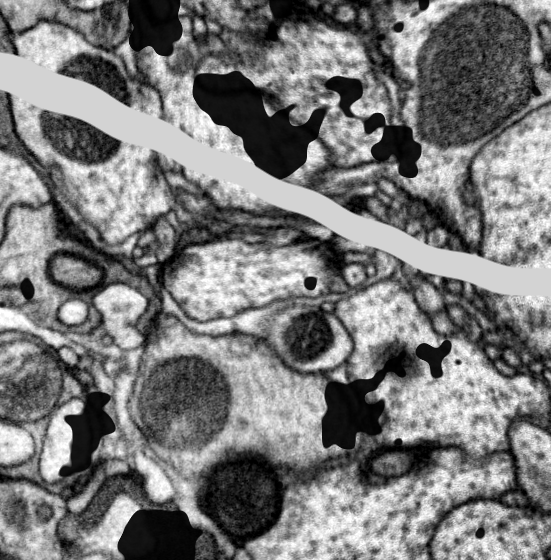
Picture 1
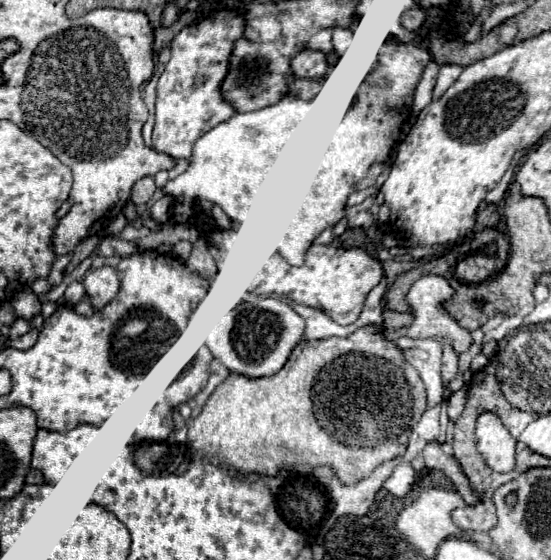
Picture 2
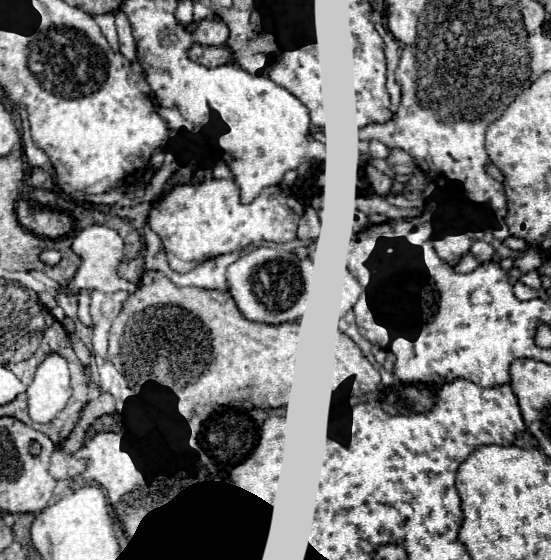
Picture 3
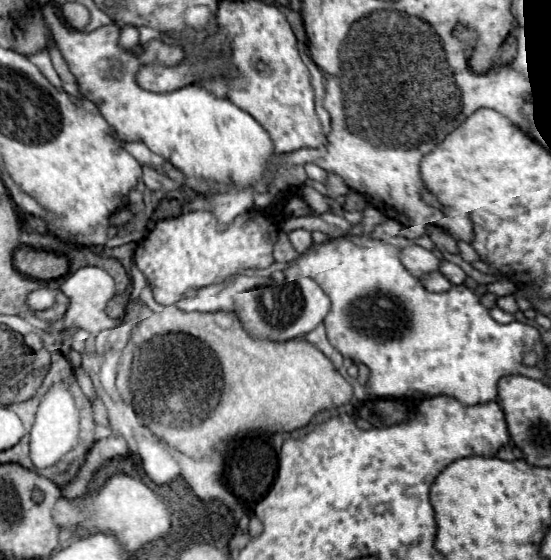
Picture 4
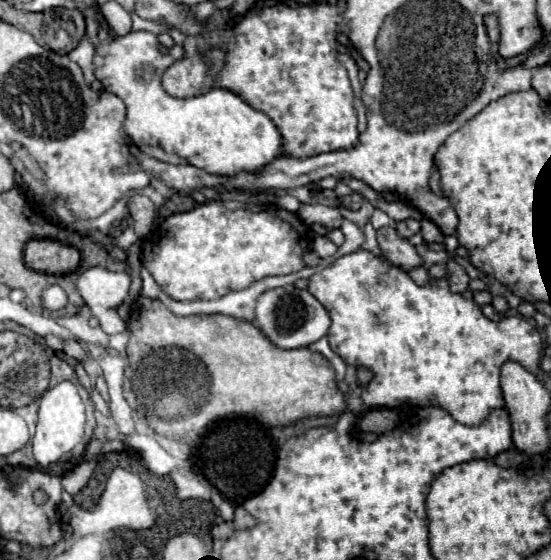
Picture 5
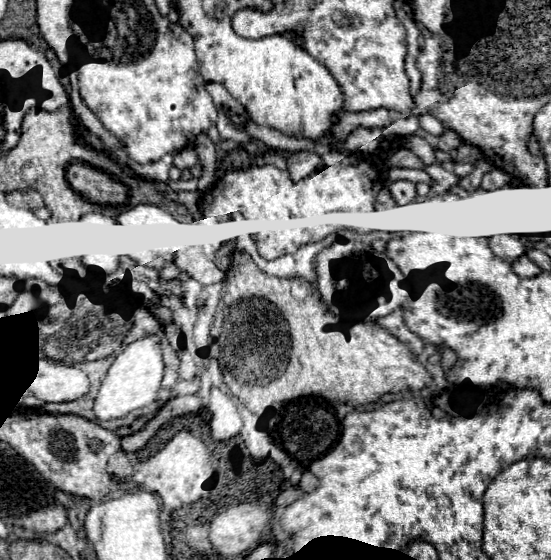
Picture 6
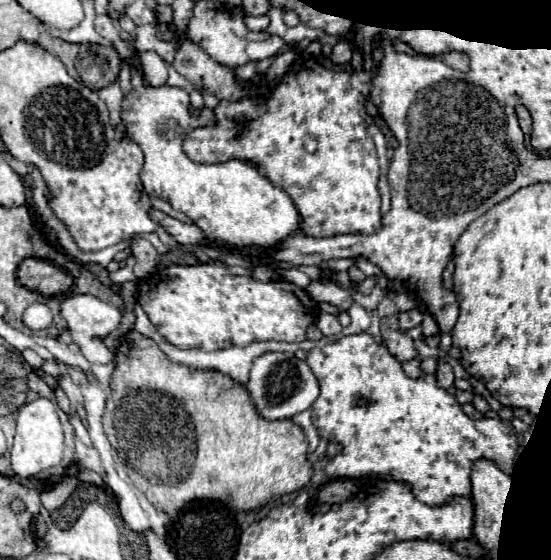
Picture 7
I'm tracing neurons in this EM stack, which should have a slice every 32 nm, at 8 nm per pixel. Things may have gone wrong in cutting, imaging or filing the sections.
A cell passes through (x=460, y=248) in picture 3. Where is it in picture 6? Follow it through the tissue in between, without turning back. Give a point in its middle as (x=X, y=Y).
(x=504, y=246)

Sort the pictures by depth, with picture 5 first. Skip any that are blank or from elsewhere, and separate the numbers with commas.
5, 7, 1, 6, 4, 3, 2

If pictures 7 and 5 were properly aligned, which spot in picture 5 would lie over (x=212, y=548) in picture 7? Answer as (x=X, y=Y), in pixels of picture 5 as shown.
(x=245, y=463)

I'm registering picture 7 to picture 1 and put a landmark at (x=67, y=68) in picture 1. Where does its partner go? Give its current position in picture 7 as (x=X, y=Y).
(x=43, y=94)

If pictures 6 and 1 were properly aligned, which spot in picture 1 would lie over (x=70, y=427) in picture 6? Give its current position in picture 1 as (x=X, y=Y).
(x=21, y=492)

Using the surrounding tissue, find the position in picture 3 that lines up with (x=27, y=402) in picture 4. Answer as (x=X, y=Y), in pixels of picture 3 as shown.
(x=25, y=363)

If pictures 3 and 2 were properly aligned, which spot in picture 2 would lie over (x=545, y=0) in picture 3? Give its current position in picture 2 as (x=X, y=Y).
(x=5, y=55)

